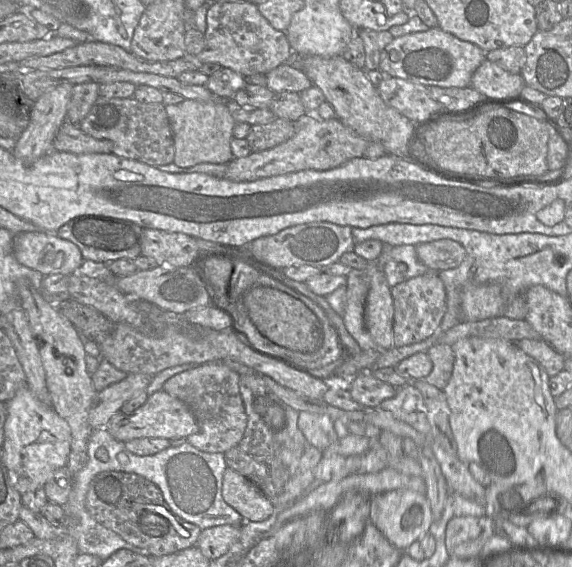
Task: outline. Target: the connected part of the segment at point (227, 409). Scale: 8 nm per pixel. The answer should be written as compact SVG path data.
M208 362L168 379L162 390L184 402L193 412L198 431L185 440L208 453L225 453L235 447L244 434L247 416L239 389L240 375L223 362Z

